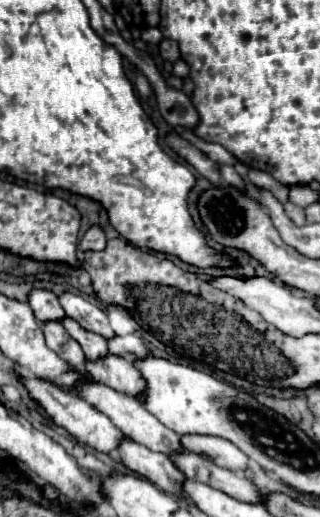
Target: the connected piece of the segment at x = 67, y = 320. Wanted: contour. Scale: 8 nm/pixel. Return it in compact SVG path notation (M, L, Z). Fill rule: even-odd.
M64 316L62 320L58 320L64 328L66 328L66 332L82 346L82 350L84 350L84 354L86 354L86 358L88 360L98 360L98 358L102 358L102 356L106 356L108 354L108 350L106 350L106 340L100 336L100 334L94 334L94 332L90 332L90 330L84 330L74 318L70 318L70 316Z

